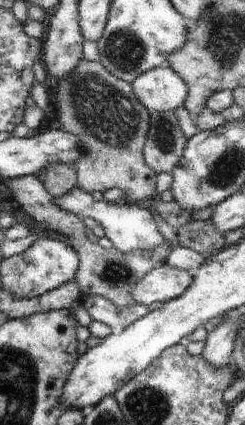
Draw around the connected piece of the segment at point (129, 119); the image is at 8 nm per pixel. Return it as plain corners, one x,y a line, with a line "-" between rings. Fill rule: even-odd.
81,58
67,77
58,80
54,111
60,129
78,139
81,156
72,164
75,187
90,195
117,188
136,204
156,197
157,175
143,160
149,112
130,89
130,83
116,79
102,64

